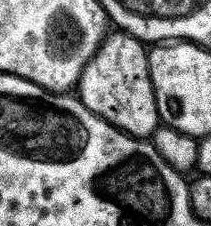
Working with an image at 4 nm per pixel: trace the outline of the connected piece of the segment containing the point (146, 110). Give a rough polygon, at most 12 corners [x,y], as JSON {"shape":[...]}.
{"shape":[[106,38],[79,98],[123,134],[162,126],[142,40]]}

